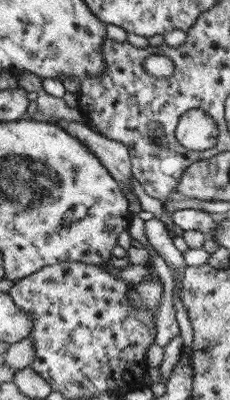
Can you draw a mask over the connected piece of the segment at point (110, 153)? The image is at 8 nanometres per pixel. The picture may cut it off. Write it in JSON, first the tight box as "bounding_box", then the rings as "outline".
{"bounding_box":[51,120,133,193],"outline":[[[52,120],[51,123],[58,125],[67,134],[77,138],[81,144],[91,151],[91,154],[99,158],[101,165],[109,171],[111,177],[121,187],[125,185],[133,193],[129,182],[129,179],[133,178],[129,147],[115,142],[115,140],[109,140],[97,132],[93,132],[92,128],[83,123],[67,122],[67,120]]]}

